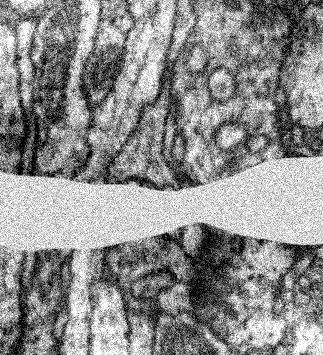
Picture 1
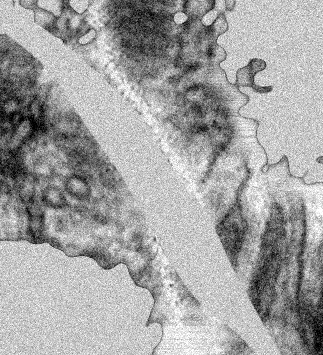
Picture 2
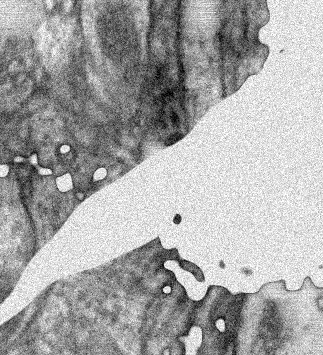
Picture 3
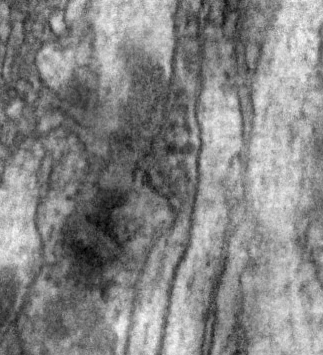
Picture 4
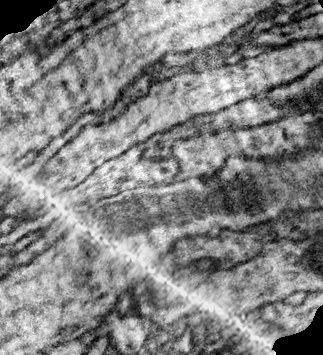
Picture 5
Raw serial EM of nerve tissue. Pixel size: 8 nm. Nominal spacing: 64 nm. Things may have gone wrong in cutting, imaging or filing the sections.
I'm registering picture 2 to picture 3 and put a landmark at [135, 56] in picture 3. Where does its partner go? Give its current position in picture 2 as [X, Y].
[164, 58]

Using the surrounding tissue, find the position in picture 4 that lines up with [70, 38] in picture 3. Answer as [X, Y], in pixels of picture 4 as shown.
[82, 61]

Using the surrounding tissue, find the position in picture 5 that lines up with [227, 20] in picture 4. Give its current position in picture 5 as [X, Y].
[4, 215]

